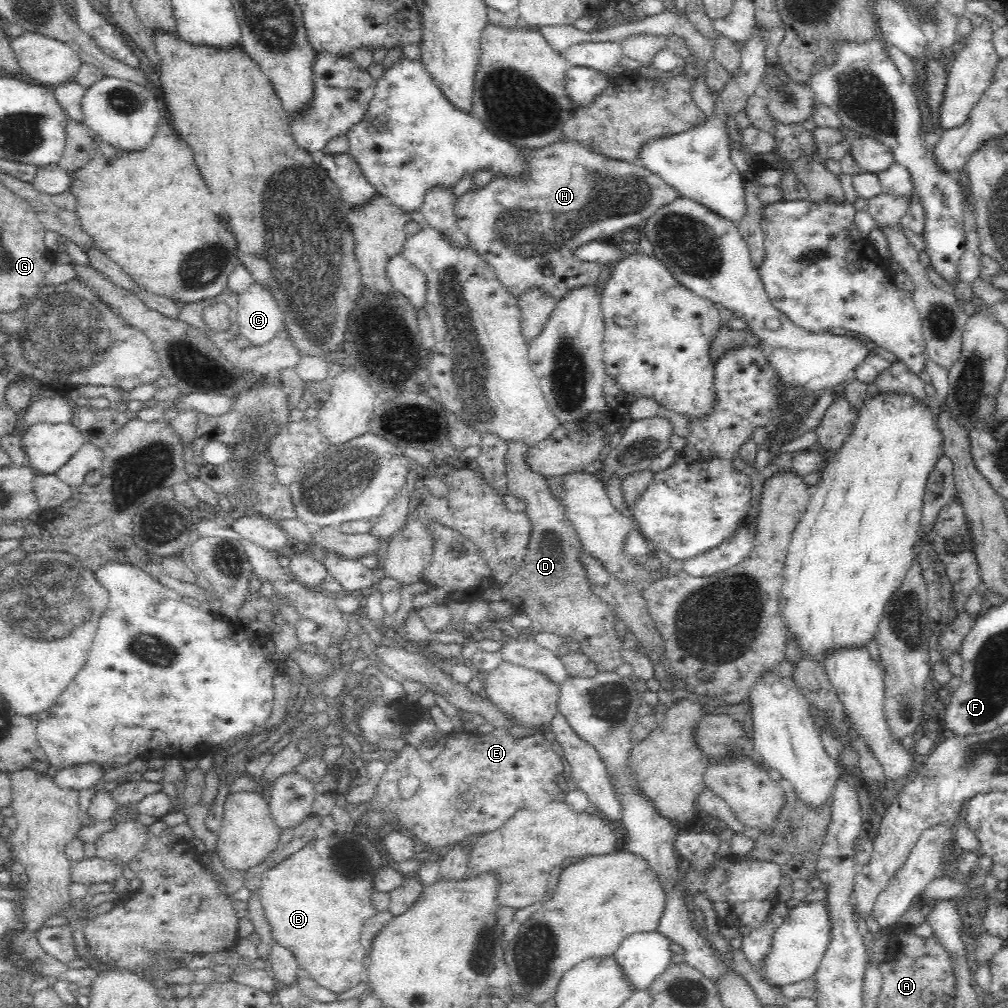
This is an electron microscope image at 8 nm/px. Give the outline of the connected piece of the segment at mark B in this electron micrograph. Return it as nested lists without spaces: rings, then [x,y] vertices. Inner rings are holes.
[[[353,825],[351,827],[341,828],[332,835],[328,835],[324,838],[314,838],[310,844],[306,844],[304,848],[300,848],[298,852],[294,852],[292,856],[288,856],[288,858],[286,858],[284,862],[280,862],[276,868],[272,868],[272,870],[268,870],[268,872],[262,874],[261,886],[256,893],[259,895],[259,900],[262,903],[266,920],[268,920],[268,924],[272,930],[272,940],[282,945],[284,948],[287,948],[287,950],[294,955],[299,968],[306,972],[307,976],[312,980],[318,981],[320,986],[341,993],[353,988],[364,980],[365,972],[363,972],[363,968],[365,967],[368,950],[366,950],[360,942],[362,926],[364,926],[366,920],[369,920],[369,918],[372,918],[372,916],[377,913],[371,899],[373,878],[376,870],[386,864],[386,861],[371,842],[370,838]]]

